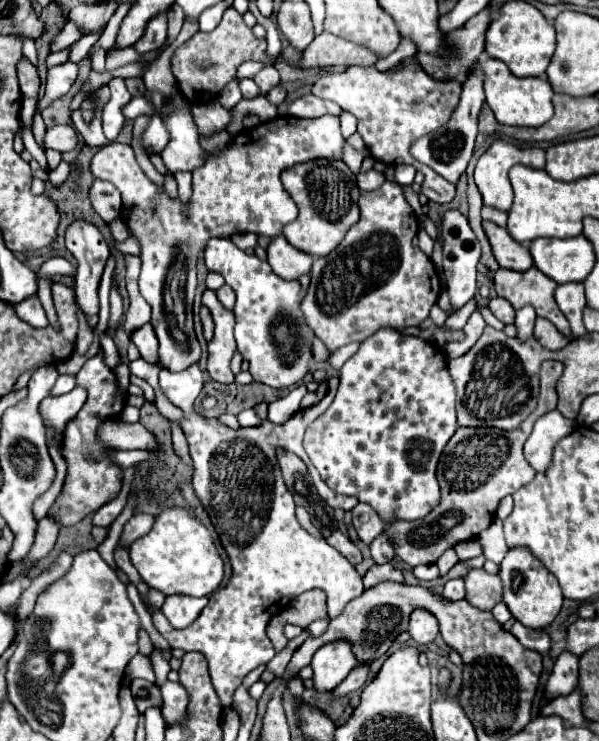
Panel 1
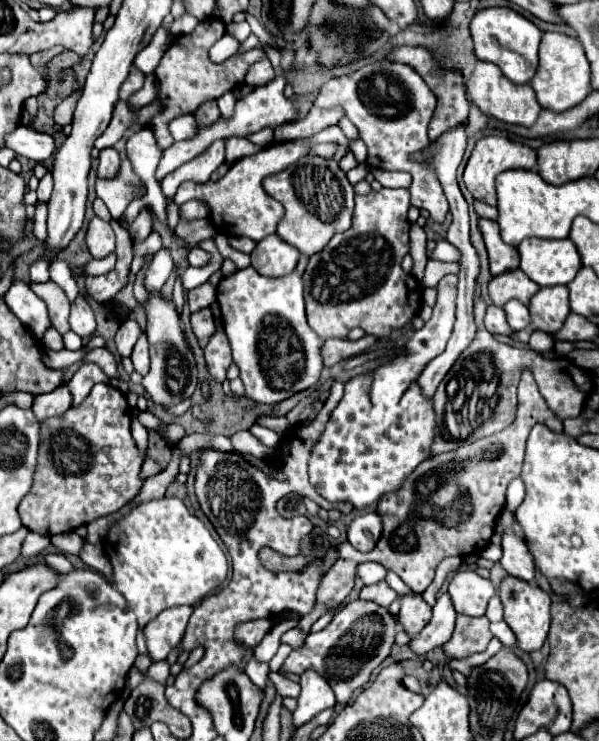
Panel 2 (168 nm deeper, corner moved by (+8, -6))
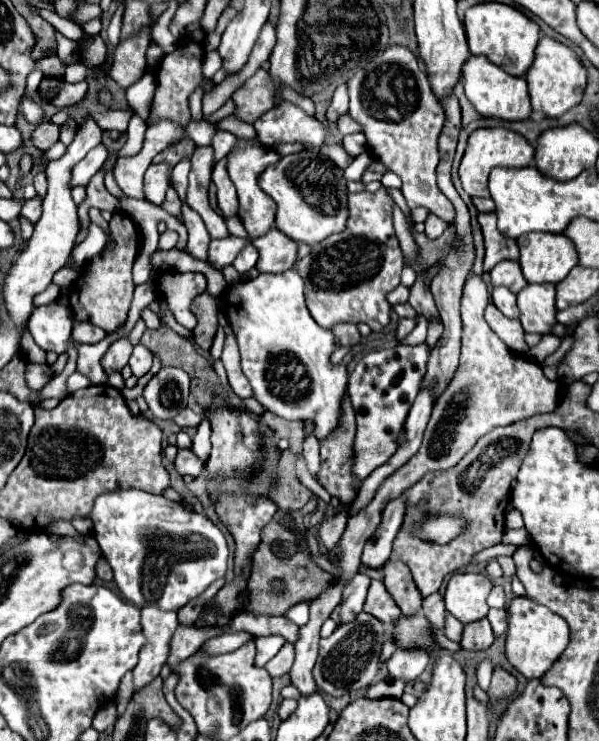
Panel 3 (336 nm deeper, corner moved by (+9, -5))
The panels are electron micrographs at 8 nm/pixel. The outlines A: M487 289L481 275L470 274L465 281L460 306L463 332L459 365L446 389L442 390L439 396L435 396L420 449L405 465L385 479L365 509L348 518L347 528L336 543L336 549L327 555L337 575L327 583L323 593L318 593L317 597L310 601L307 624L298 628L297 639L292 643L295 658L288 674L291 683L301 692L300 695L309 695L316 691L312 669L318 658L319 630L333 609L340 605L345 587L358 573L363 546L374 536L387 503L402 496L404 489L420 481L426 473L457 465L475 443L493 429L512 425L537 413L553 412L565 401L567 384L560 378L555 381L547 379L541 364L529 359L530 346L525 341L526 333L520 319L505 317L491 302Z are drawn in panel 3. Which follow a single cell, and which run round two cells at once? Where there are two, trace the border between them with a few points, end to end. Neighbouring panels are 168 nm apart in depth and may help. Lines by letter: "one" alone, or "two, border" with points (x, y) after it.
A: two, border (490, 302), (483, 311), (485, 322), (512, 350), (527, 355)

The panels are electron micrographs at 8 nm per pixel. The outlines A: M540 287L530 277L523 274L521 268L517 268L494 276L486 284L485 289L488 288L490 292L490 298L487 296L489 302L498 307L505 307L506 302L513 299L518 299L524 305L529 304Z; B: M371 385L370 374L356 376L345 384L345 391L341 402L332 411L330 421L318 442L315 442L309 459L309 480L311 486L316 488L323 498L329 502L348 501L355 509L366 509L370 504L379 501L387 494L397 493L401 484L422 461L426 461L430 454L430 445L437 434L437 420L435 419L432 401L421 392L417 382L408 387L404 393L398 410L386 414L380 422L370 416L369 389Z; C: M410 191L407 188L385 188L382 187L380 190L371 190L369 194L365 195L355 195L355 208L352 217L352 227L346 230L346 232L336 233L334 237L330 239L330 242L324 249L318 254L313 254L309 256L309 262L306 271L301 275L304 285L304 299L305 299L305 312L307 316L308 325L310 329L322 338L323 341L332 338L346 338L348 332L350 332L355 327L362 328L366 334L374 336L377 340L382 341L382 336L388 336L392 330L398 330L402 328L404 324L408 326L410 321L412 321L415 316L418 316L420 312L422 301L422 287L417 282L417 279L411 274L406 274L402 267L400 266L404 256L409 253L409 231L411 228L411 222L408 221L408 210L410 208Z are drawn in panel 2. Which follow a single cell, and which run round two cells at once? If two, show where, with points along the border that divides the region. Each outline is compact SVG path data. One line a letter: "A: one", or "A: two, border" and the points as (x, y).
A: one
B: one
C: one

